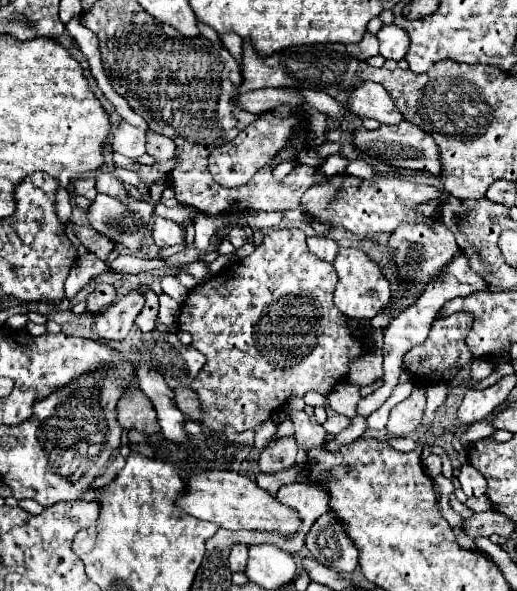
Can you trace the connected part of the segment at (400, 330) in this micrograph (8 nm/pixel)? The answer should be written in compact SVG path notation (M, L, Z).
M462 252L456 254L456 258L446 266L444 274L432 278L432 282L428 284L428 290L424 290L424 294L410 308L406 308L400 316L396 316L386 326L386 332L384 332L384 348L382 348L382 352L384 352L384 378L386 380L384 380L384 384L376 392L372 392L370 396L366 396L366 398L362 398L358 402L358 408L356 408L358 416L364 416L366 418L368 414L372 414L374 410L378 410L388 400L388 396L392 394L392 390L400 382L400 374L404 372L404 368L402 368L402 356L412 346L416 346L416 344L420 344L420 342L426 340L426 336L430 332L430 326L434 322L434 316L444 306L444 302L448 302L448 300L452 300L456 296L470 296L470 294L480 292L480 290L488 290L488 282L484 282L484 278L480 278L478 274L474 274L470 270L468 260L466 260L466 256Z

